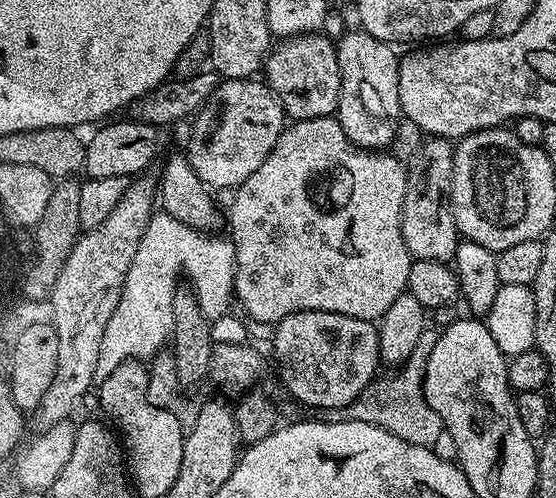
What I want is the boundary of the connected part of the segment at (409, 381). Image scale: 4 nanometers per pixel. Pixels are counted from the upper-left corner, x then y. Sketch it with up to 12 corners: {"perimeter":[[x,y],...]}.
{"perimeter":[[425,330],[393,376],[322,422],[370,422],[432,448],[444,423],[424,397],[437,333]]}

